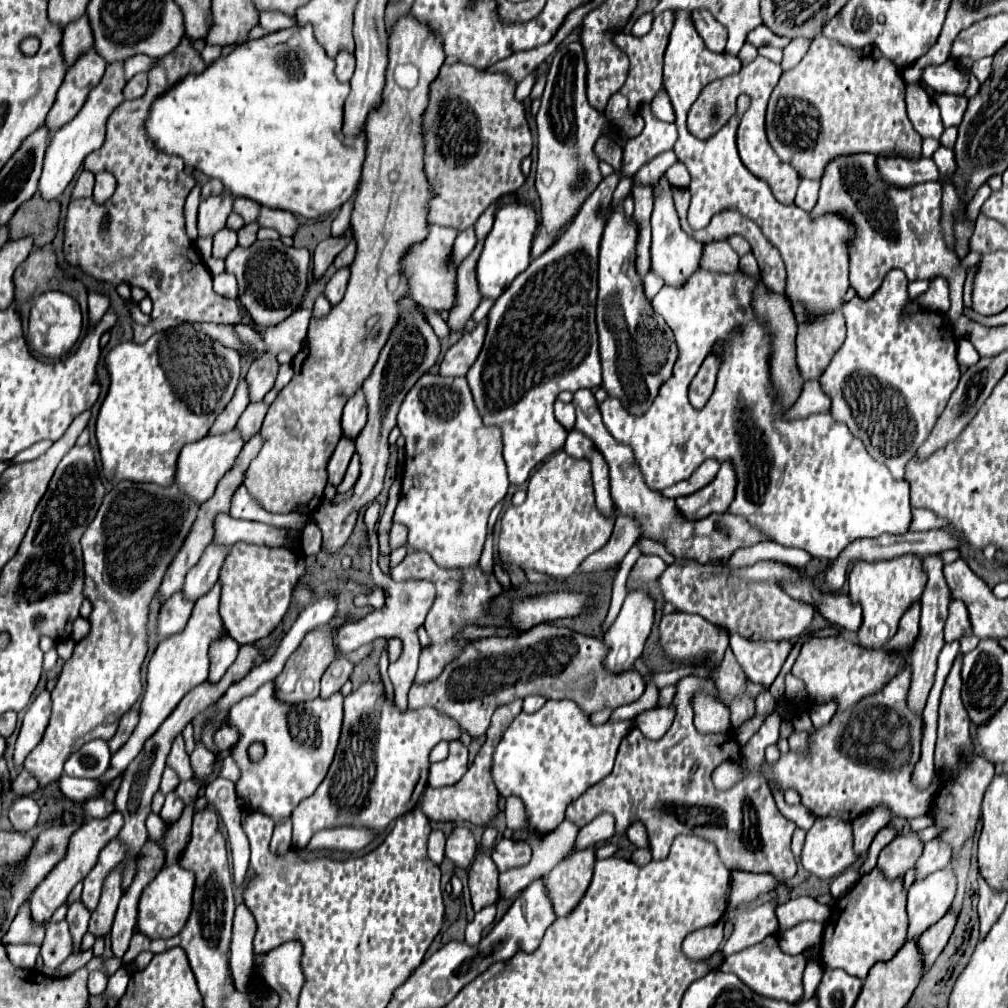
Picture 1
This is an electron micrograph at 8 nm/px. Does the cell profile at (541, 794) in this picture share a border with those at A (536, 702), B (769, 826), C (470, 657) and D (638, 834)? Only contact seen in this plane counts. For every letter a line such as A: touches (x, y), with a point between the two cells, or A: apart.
A: touches (536, 710)
B: touches (603, 777)
C: touches (570, 699)
D: apart

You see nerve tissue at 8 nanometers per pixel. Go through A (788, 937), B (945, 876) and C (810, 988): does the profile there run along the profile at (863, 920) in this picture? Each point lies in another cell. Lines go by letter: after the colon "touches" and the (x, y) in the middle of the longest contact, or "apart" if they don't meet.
A: touches (822, 933)
B: touches (907, 915)
C: touches (821, 963)

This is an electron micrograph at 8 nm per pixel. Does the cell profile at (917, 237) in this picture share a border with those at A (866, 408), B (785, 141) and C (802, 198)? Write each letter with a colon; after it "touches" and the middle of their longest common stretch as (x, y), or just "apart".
A: touches (883, 281)
B: touches (845, 155)
C: touches (817, 194)

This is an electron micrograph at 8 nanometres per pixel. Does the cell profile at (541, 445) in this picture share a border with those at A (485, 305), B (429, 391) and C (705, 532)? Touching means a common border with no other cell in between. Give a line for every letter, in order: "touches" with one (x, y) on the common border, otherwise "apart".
A: touches (490, 309)
B: touches (489, 426)
C: touches (582, 387)

